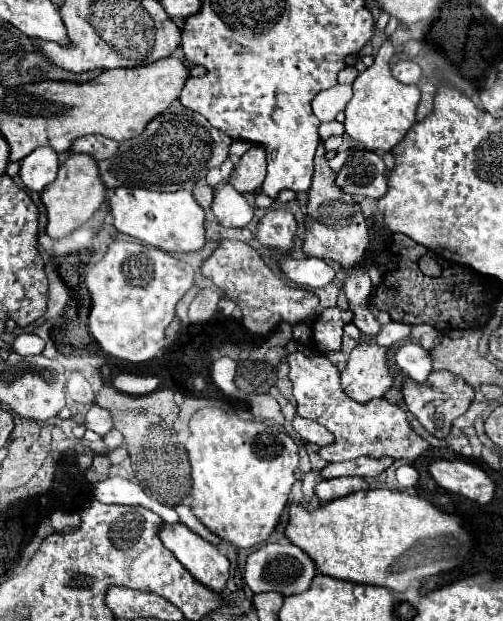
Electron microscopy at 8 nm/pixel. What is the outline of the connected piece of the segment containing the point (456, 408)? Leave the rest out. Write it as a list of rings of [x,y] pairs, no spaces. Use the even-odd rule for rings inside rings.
[[[432,371],[424,383],[416,383],[410,377],[404,377],[402,395],[408,411],[426,427],[426,431],[442,439],[450,433],[452,421],[468,411],[474,399],[474,389],[458,375],[452,375],[448,371]]]

